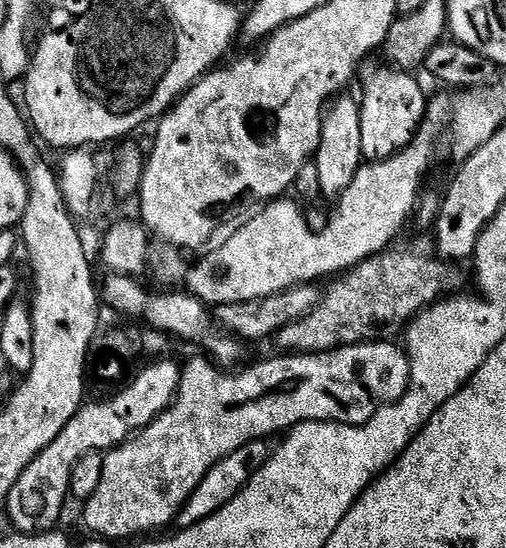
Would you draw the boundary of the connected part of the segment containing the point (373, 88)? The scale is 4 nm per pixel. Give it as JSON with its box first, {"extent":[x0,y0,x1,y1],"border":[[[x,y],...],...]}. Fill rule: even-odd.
{"extent":[358,64,428,161],"border":[[[363,64],[358,73],[358,79],[362,81],[361,149],[365,160],[377,161],[409,146],[425,119],[428,97],[411,72],[390,65],[378,67],[372,64]]]}

